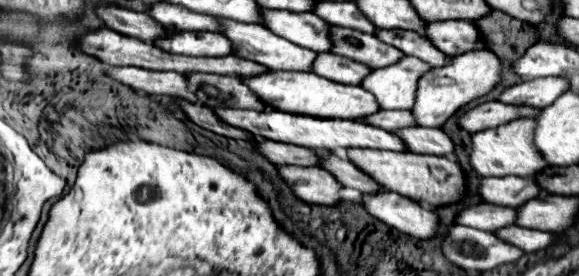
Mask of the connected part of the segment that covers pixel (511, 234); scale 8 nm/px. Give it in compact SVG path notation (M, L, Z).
M506 225L498 231L494 231L494 235L498 239L504 239L504 243L510 243L522 251L538 251L538 249L544 249L550 243L554 243L552 233L532 231L532 229L524 229L524 227L516 227L516 225Z

